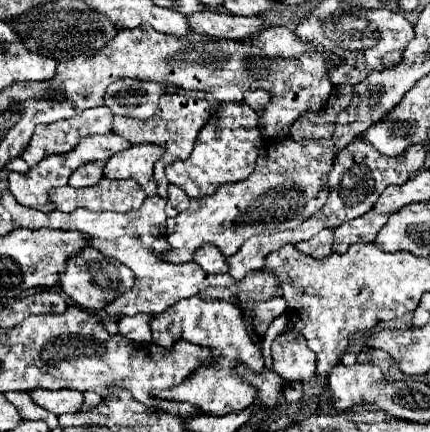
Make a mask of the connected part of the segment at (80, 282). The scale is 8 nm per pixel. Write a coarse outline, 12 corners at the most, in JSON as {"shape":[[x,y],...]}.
{"shape":[[89,249],[69,259],[61,291],[89,311],[133,287],[117,259]]}

